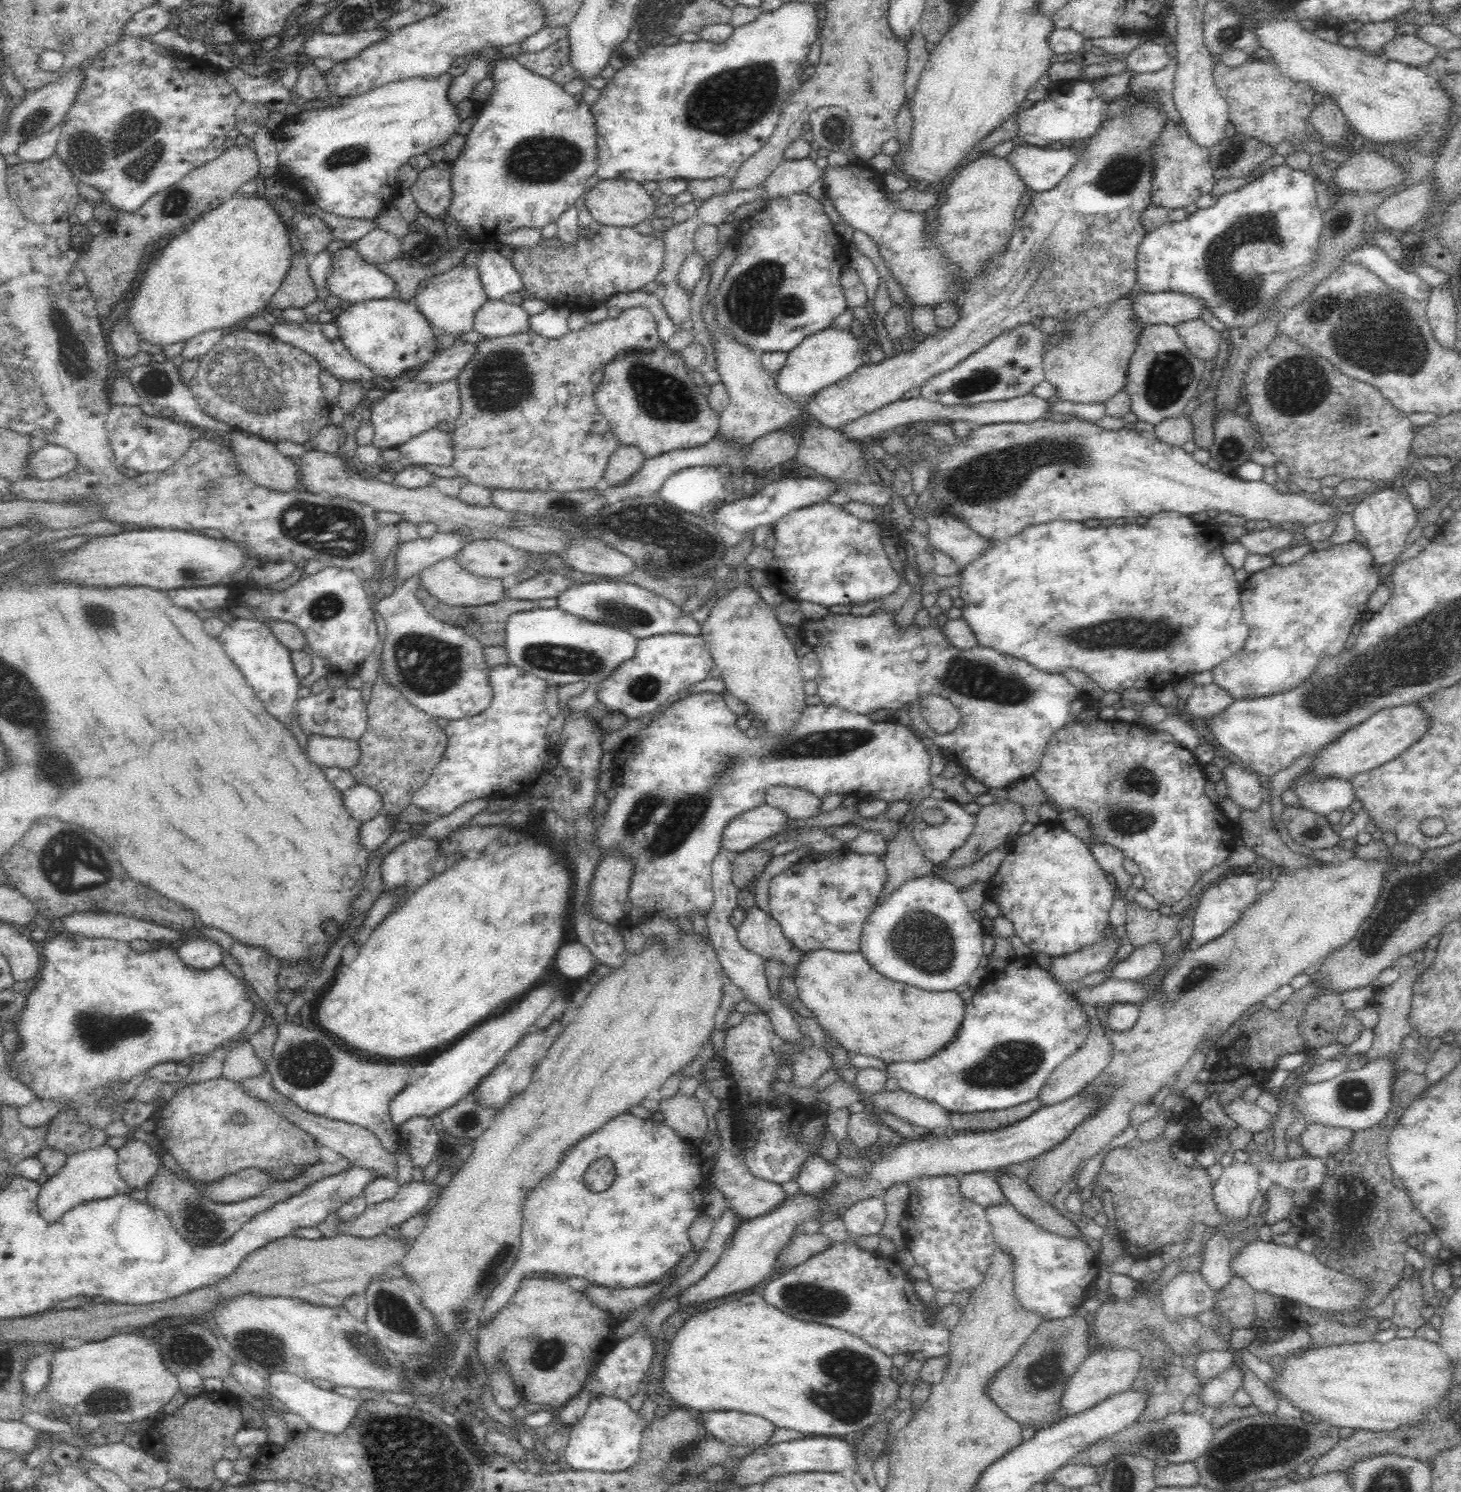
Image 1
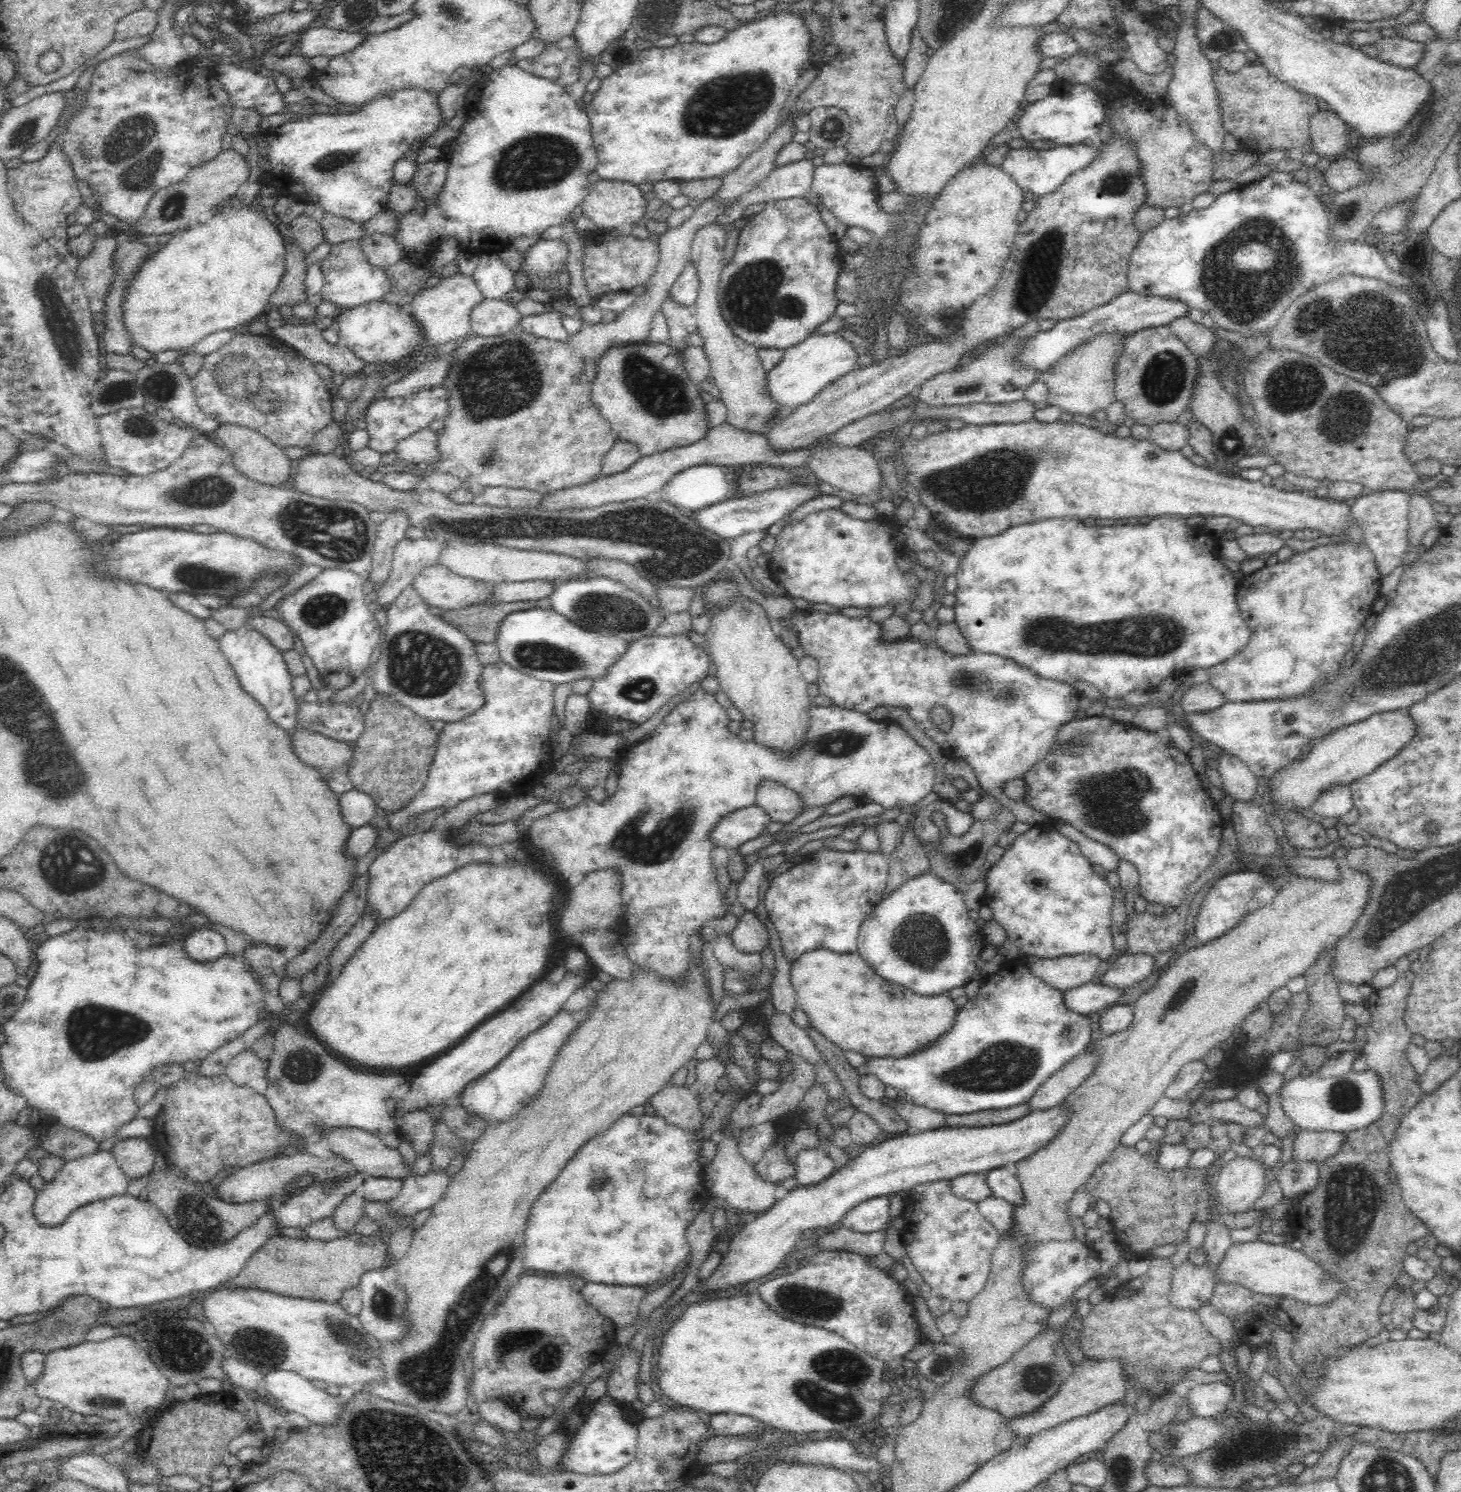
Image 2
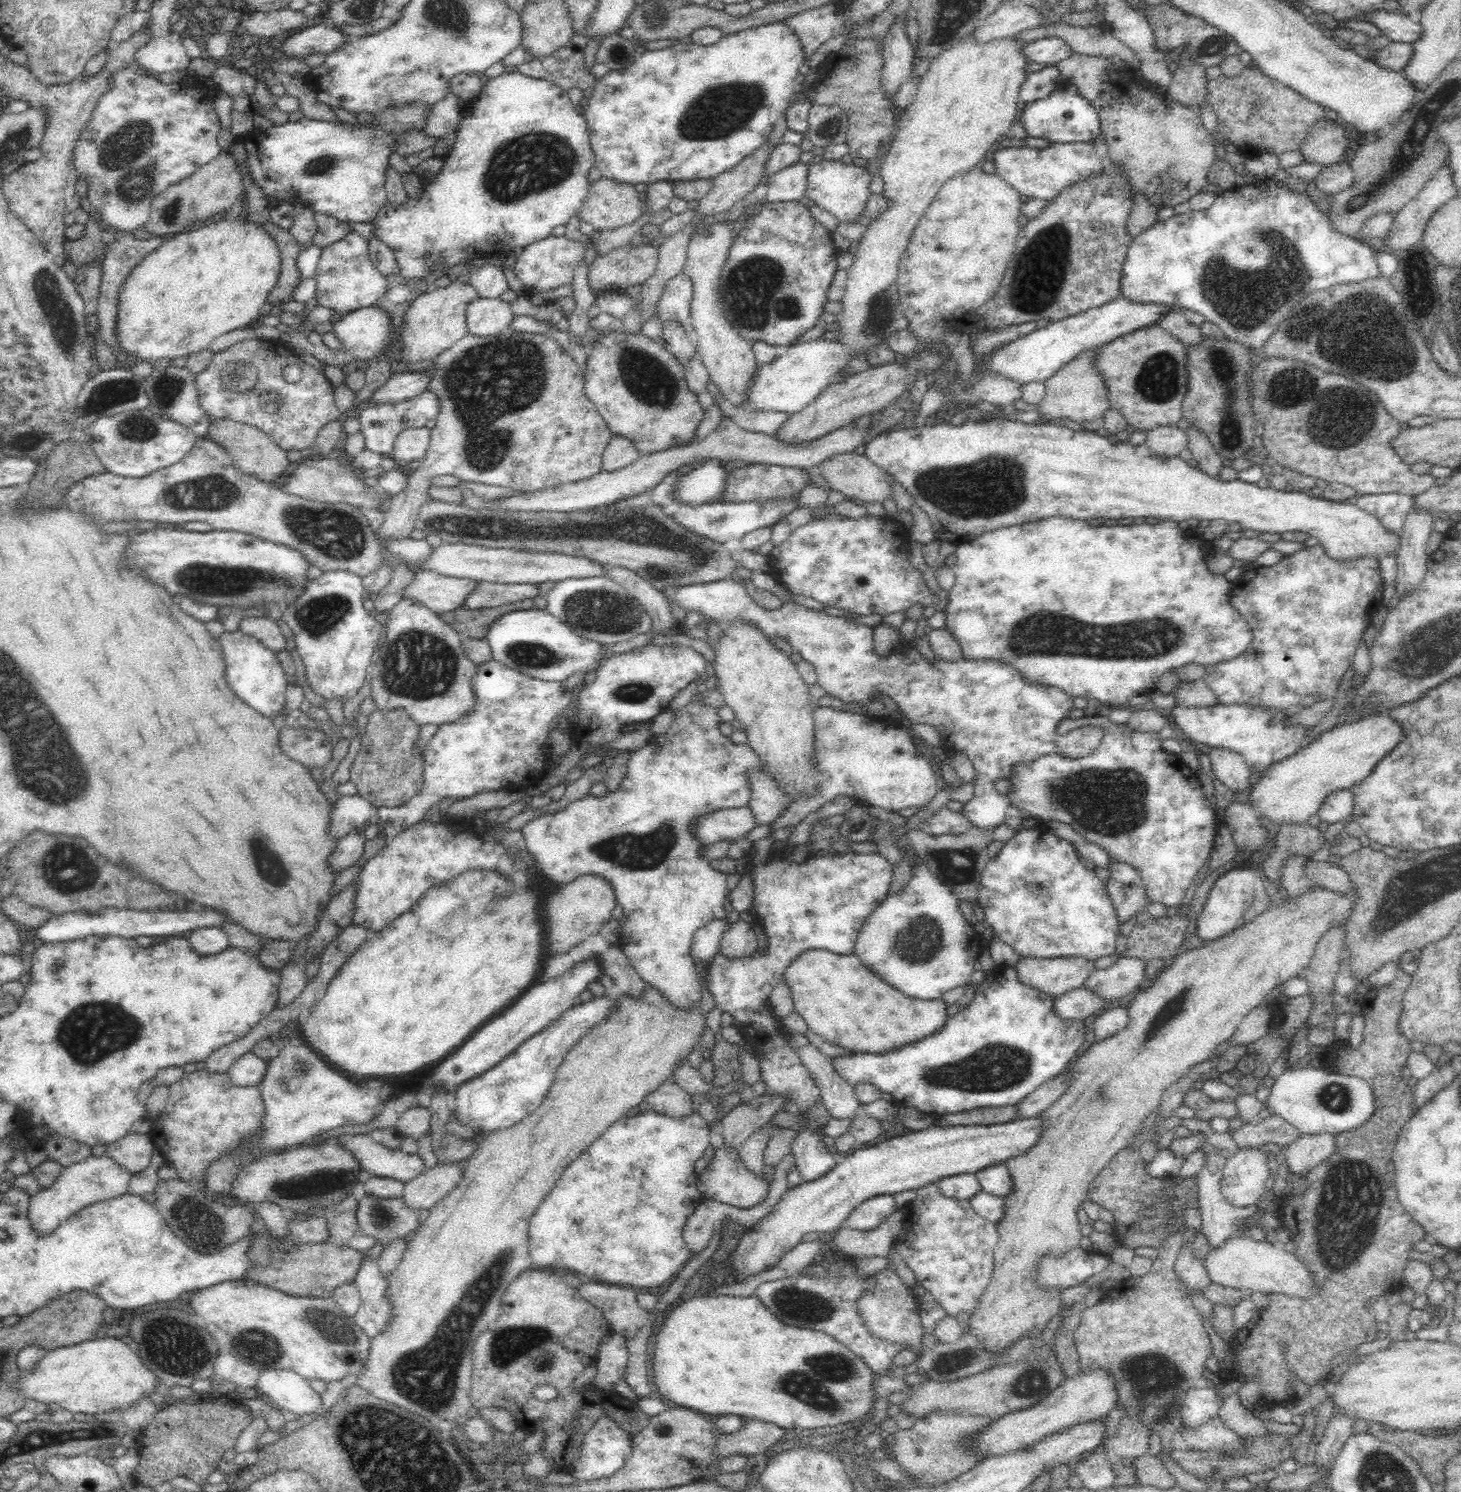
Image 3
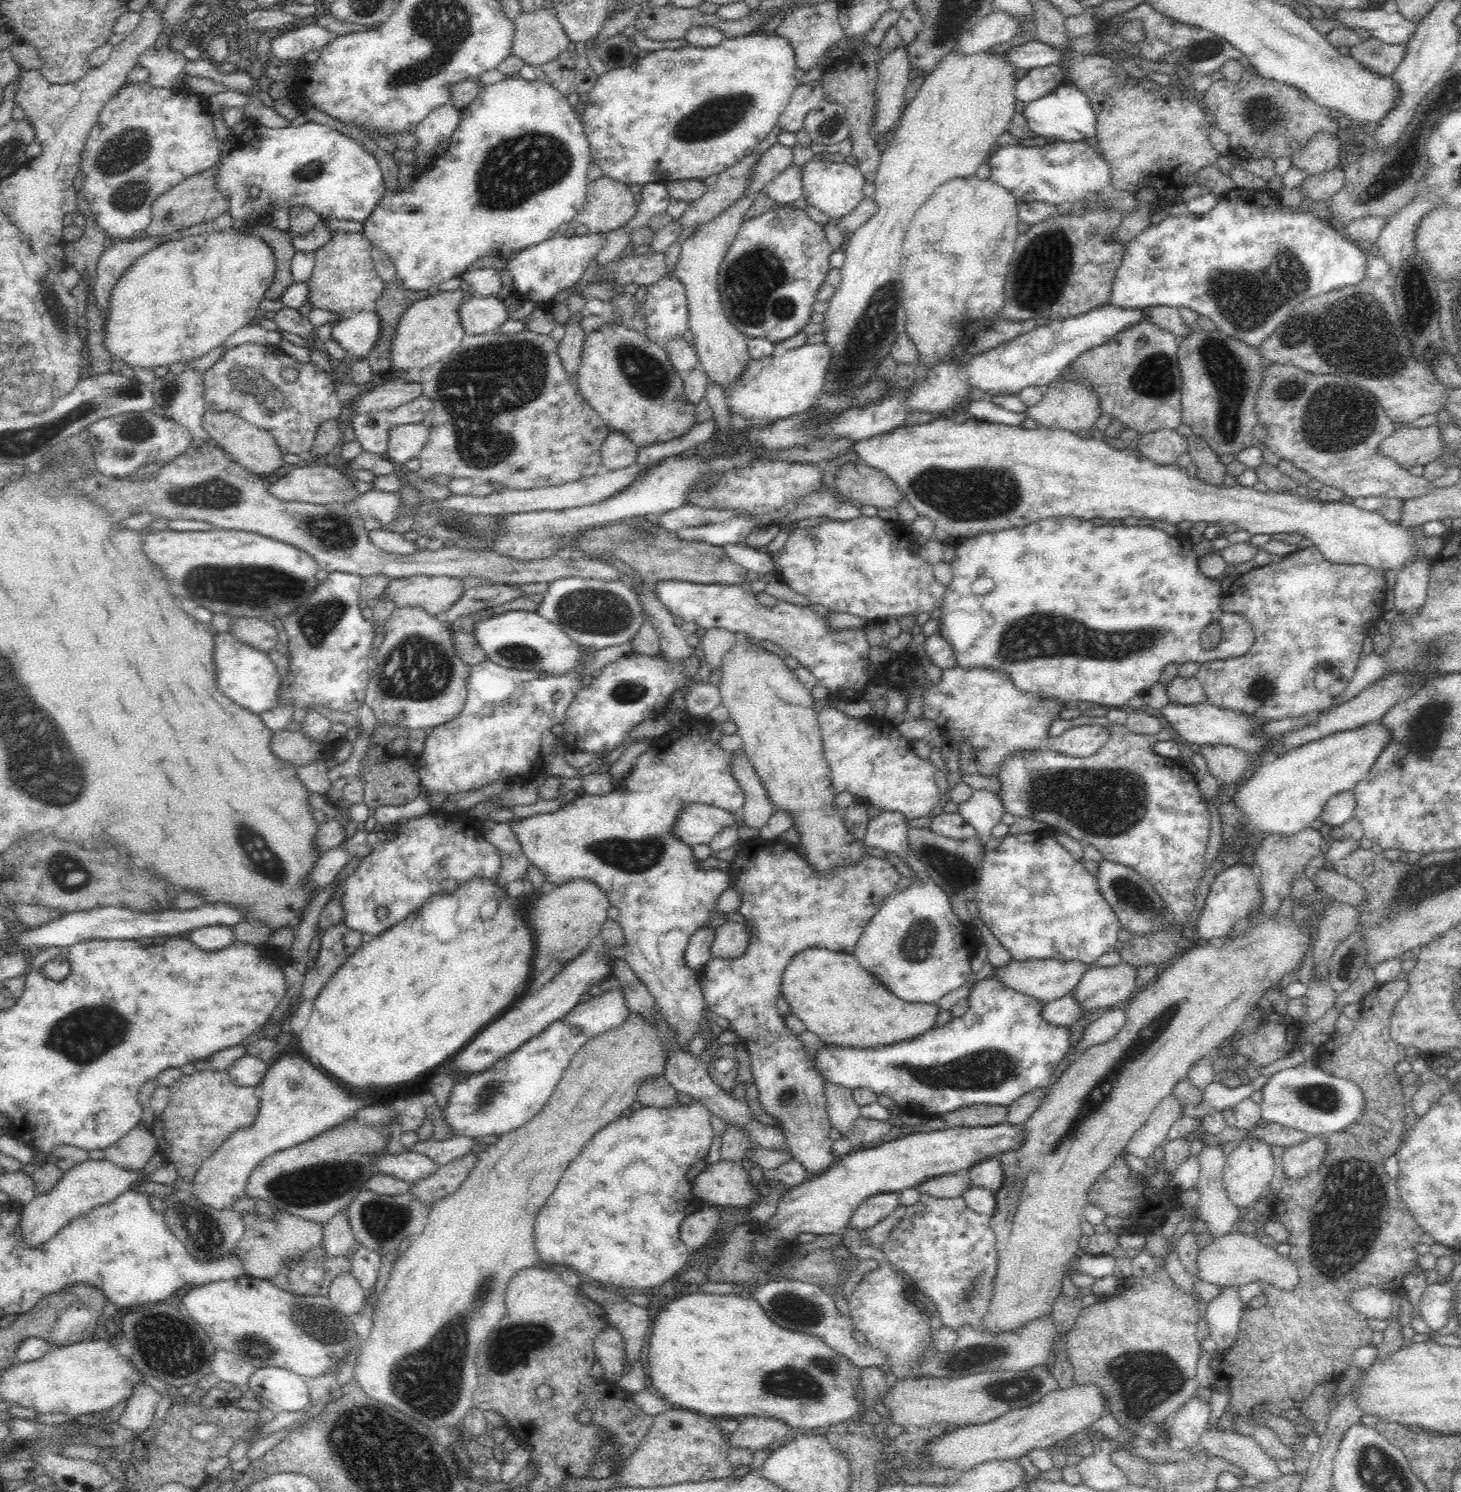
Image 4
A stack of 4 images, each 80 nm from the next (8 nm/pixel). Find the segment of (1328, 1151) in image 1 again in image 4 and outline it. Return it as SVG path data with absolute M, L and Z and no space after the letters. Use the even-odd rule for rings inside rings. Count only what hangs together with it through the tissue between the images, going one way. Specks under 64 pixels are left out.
M1322 1135L1310 1136L1308 1140L1286 1148L1281 1162L1285 1176L1304 1178L1320 1166L1325 1152L1325 1137Z

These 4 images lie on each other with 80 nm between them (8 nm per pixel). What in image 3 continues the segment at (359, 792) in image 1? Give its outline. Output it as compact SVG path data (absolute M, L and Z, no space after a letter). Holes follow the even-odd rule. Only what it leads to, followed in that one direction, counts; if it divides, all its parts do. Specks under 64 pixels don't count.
M339 795L331 810L330 835L342 839L356 829L362 829L369 823L375 808L359 795Z

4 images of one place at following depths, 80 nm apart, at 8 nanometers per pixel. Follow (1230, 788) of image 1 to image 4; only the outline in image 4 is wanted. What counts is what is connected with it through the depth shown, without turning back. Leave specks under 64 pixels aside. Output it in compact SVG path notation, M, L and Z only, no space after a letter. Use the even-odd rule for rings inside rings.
M1202 745L1199 753L1206 759L1208 770L1220 784L1238 783L1246 768L1251 767L1244 751L1234 746Z

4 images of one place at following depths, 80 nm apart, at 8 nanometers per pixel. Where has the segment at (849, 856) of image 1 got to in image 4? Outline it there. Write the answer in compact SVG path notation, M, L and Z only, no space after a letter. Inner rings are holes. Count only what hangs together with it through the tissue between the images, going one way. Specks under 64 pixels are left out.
M760 837L752 838L750 840L741 841L740 849L735 857L735 859L730 863L731 869L731 888L734 889L742 899L742 904L737 908L738 911L733 918L739 919L740 922L745 926L745 931L749 934L749 941L744 954L732 959L712 959L706 967L699 973L699 983L702 989L703 997L705 998L705 1006L711 1010L711 1014L715 1016L722 1016L728 1019L729 1029L734 1030L739 1036L738 1042L742 1043L747 1049L750 1056L750 1066L752 1072L752 1080L754 1086L758 1090L757 1101L761 1105L762 1109L770 1116L773 1116L778 1120L777 1128L780 1129L787 1138L787 1143L789 1146L789 1151L794 1160L797 1160L806 1169L807 1178L816 1177L826 1169L829 1168L837 1160L837 1156L832 1152L831 1146L833 1141L830 1139L830 1129L833 1127L830 1117L828 1116L826 1109L826 1097L824 1097L824 1077L819 1074L817 1069L812 1067L806 1051L804 1051L804 1046L798 1035L793 1034L792 1031L786 1027L784 1023L784 1015L778 1011L778 1005L776 1005L776 998L781 992L781 982L782 976L784 975L785 969L788 964L792 961L792 958L796 956L797 952L809 949L828 949L831 951L836 951L839 953L854 954L855 946L862 934L863 930L866 928L870 918L876 914L886 901L888 896L895 893L896 886L898 885L898 880L900 880L900 874L898 874L897 869L889 862L888 859L882 858L868 858L867 860L861 861L860 863L855 863L854 865L849 865L846 867L839 867L838 869L833 869L828 873L816 873L814 869L806 863L806 860L801 858L796 847L789 845L786 842L780 842L779 840L763 840Z

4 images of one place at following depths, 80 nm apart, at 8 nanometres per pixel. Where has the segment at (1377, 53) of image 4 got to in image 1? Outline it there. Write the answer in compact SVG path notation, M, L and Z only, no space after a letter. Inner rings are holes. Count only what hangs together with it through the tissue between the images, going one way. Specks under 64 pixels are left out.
M1415 34L1398 35L1382 46L1381 56L1411 67L1424 68L1440 51L1440 48L1424 42Z

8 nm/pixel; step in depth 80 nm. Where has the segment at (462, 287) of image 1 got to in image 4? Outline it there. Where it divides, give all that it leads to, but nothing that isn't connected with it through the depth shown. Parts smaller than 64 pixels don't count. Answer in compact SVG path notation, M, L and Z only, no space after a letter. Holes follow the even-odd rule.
M461 288L454 291L439 291L434 296L420 298L410 304L401 314L392 339L390 362L393 370L415 373L432 364L441 362L460 346L465 336L459 317L459 306L472 295Z

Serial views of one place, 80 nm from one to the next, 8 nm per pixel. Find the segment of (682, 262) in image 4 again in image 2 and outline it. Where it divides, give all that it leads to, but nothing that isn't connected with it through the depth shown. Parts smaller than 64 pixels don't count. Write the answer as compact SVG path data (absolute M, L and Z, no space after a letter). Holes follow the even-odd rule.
M714 222L698 229L694 236L689 262L695 264L699 285L697 299L693 304L695 312L692 315L697 319L697 331L703 336L702 348L711 366L712 383L718 387L727 409L726 422L739 430L763 434L764 430L776 424L776 414L782 407L766 391L768 372L760 363L757 347L738 338L722 317L718 302L718 284L723 269L726 232L720 222Z

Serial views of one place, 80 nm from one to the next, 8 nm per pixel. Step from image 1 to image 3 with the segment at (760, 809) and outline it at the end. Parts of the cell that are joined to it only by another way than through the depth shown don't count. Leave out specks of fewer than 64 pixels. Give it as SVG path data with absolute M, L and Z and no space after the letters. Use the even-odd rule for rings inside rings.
M748 806L715 810L697 818L694 837L706 846L722 840L732 843L734 840L746 838L746 835L758 826L756 819L753 810Z

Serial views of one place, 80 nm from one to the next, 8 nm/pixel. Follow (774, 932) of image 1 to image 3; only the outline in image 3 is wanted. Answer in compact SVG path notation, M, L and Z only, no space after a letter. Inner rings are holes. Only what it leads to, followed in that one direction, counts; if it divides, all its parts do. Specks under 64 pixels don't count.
M743 916L737 922L730 923L722 933L717 955L729 959L751 956L757 946L756 934L752 929L750 918Z

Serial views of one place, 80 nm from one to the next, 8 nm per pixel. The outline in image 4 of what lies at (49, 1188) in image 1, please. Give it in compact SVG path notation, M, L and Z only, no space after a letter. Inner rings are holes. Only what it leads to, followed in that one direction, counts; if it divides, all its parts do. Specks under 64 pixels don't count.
M156 1151L150 1160L140 1170L123 1169L116 1166L113 1162L106 1160L85 1160L70 1170L63 1171L62 1178L54 1188L36 1195L30 1202L27 1202L22 1209L19 1225L22 1240L28 1248L41 1245L42 1242L48 1242L54 1234L58 1234L60 1228L70 1224L74 1218L80 1218L88 1210L96 1206L105 1205L112 1202L123 1192L130 1190L130 1186L140 1174L152 1174L156 1168L166 1164L163 1155Z

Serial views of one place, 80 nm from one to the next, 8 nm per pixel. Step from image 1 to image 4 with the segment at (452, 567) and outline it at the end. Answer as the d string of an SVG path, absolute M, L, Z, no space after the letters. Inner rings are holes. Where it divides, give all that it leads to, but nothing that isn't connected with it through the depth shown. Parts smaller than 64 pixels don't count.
M418 574L392 579L378 598L387 596L395 602L397 608L415 606L438 616L448 610L465 590L461 578Z

